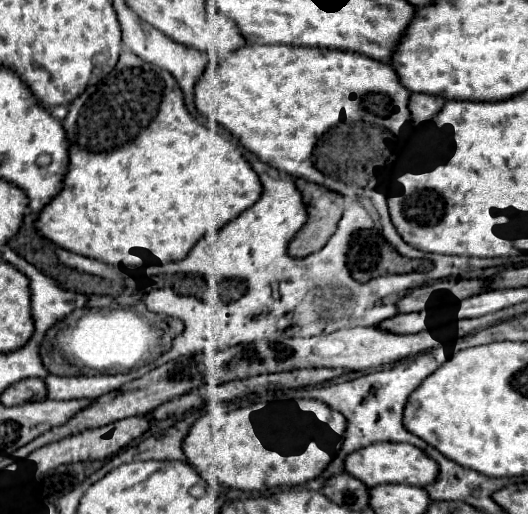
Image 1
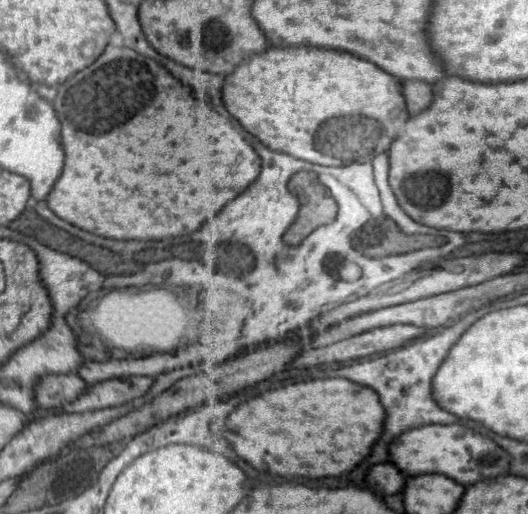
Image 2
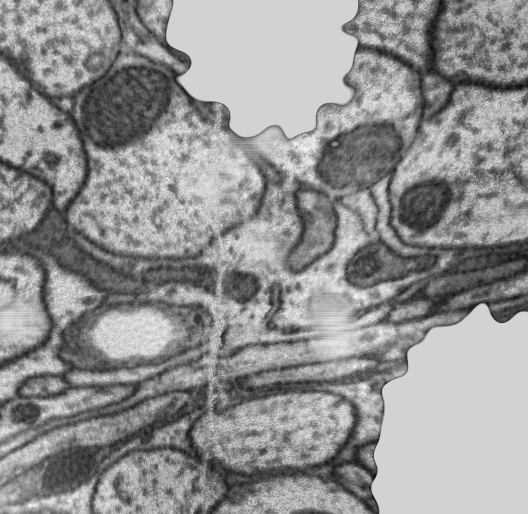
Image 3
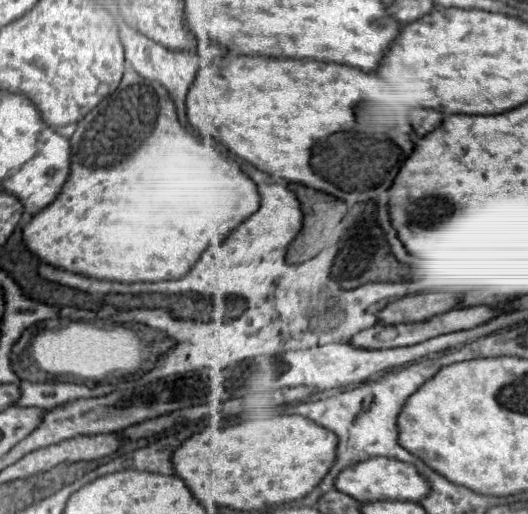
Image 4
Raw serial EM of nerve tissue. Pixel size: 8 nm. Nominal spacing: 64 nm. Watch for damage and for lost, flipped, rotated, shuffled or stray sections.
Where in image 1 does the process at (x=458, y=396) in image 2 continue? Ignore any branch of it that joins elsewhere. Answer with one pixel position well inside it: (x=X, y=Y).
(x=509, y=409)

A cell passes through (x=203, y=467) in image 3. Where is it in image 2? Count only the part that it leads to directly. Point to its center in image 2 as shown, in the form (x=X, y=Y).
(x=168, y=499)

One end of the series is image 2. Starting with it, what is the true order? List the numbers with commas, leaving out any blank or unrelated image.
2, 3, 1, 4

